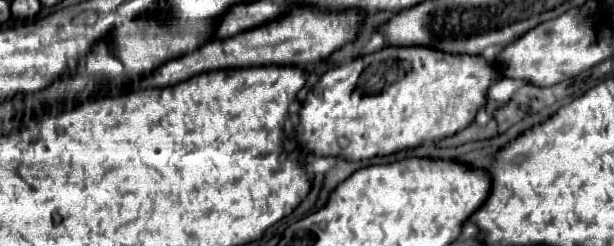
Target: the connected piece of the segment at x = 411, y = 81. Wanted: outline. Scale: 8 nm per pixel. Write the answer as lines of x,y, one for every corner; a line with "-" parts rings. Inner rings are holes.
426,45
384,47
322,75
302,105
296,139
314,155
338,155
348,161
390,155
400,149
416,147
424,139
444,139
474,121
480,107
488,101
488,89
500,77
502,71
496,69
494,61
482,55
450,55

